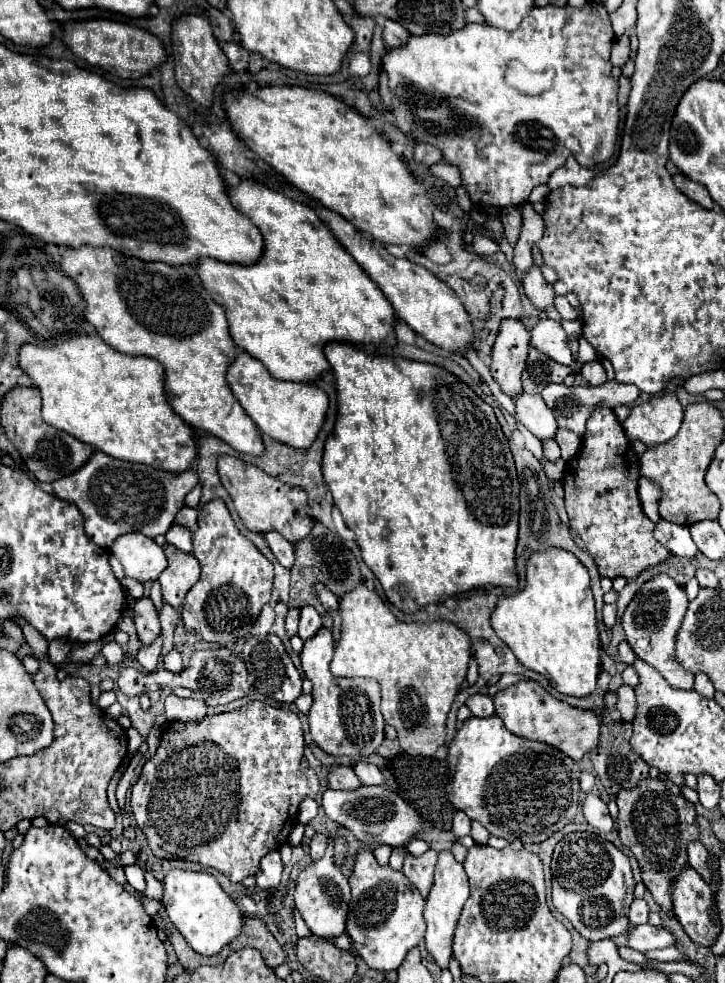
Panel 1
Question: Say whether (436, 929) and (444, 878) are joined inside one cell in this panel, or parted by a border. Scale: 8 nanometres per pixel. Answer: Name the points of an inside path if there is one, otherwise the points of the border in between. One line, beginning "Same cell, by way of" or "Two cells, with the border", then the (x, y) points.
Same cell, by way of (441, 904)

